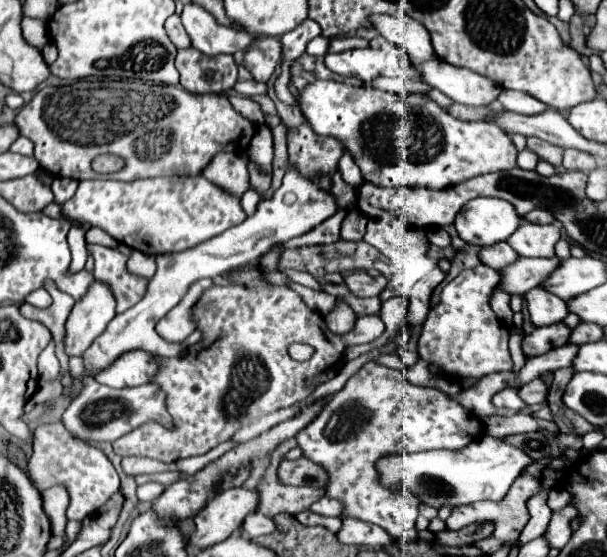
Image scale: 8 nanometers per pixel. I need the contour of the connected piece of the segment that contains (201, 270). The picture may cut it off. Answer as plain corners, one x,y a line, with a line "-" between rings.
288,166
286,174
282,178
282,186
274,192
274,196
270,200
262,200
258,204
256,212
252,216
248,216
242,224
238,224
238,226
226,230
224,234
218,234
212,240
198,244
190,250
156,256
158,270
156,270
154,278
150,280
144,298
130,310
116,314
114,320
108,324
108,328
84,352
82,360
84,360
86,372
94,378
98,372
108,368
116,358
120,358
122,354
126,354
130,350
144,350
144,352
152,352
152,354
160,354
160,356
180,356
184,348
162,340
156,334
154,326
170,308
174,308
182,300
182,296
186,294
186,290
192,282
196,282
200,278
216,278
232,268
244,266
246,262
254,262
270,246
310,232
320,222
330,218
336,210
338,210
338,206
330,192
318,188
314,182
300,176
292,166

